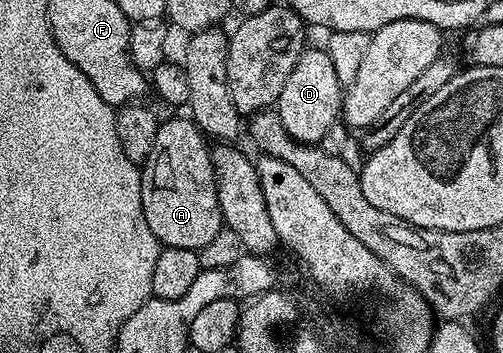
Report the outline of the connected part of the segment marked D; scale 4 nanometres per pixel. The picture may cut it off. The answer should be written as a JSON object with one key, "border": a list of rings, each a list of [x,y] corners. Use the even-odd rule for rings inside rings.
{"border":[[[308,46],[298,58],[294,70],[290,70],[290,78],[286,78],[286,86],[282,86],[282,94],[275,102],[274,111],[282,118],[282,126],[286,128],[286,134],[290,134],[290,138],[300,144],[319,145],[323,141],[320,139],[335,126],[336,120],[338,124],[341,119],[344,94],[345,89],[338,82],[338,74],[335,73],[334,66],[330,63],[330,54],[326,54],[323,47]]]}

